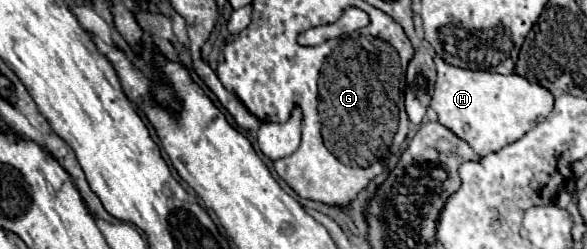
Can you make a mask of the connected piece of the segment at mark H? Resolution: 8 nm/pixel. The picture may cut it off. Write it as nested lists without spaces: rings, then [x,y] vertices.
[[[435,57],[437,83],[431,107],[439,115],[439,123],[465,139],[477,155],[501,151],[509,143],[521,139],[533,125],[553,111],[553,95],[541,85],[529,83],[519,75],[497,75],[487,71],[469,71],[447,65]]]

